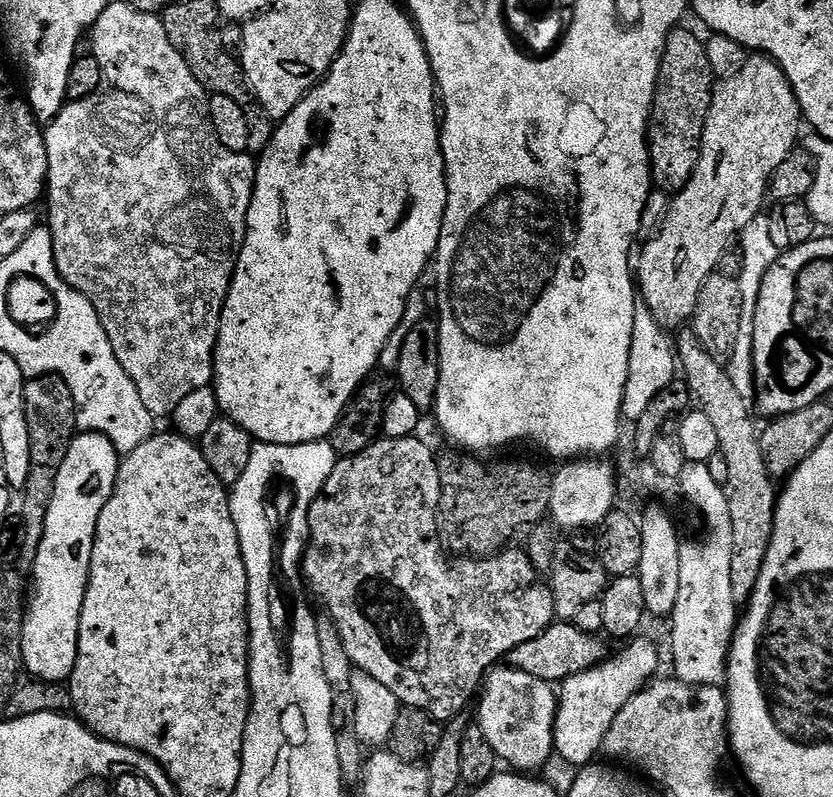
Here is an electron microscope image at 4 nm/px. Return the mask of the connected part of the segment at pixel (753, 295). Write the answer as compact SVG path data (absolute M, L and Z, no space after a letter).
M761 214L751 220L744 227L738 240L742 248L742 266L738 271L739 288L742 290L742 321L739 326L738 340L734 346L725 368L730 376L730 382L737 388L737 393L746 401L751 401L756 394L756 381L753 374L753 338L754 338L754 316L757 314L758 294L761 293L762 282L770 270L770 266L777 261L782 254L780 249L774 245L770 238L769 215Z

